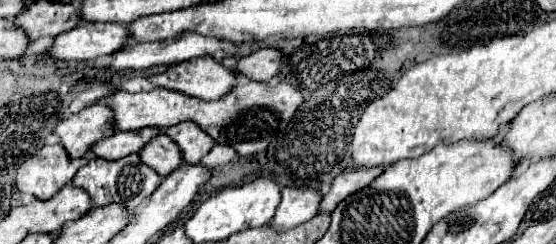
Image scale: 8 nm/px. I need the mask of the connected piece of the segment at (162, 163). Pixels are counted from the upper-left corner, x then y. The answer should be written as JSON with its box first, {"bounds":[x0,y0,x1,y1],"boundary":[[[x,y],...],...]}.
{"bounds":[140,133,184,177],"boundary":[[[160,133],[154,141],[150,141],[150,145],[142,149],[140,157],[142,163],[158,171],[160,177],[170,175],[174,169],[178,169],[184,163],[182,151],[178,149],[178,145],[174,145],[174,141],[170,141],[170,137],[166,137],[166,133]]]}

